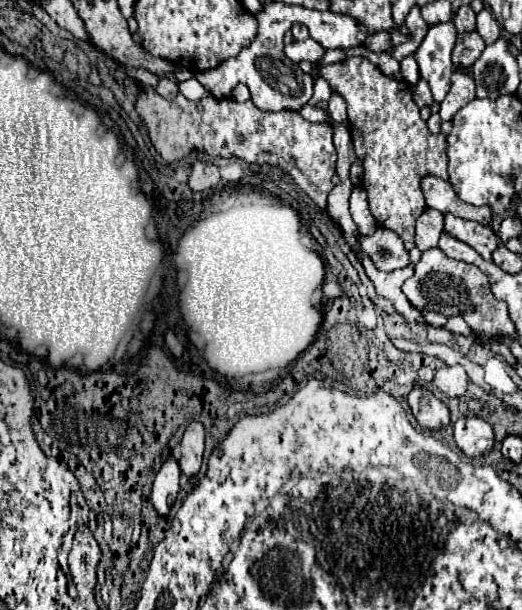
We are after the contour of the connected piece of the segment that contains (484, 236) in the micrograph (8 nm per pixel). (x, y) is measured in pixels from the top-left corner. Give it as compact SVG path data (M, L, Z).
M445 215L445 231L471 245L483 259L491 261L491 253L497 247L497 235L491 231L491 227L481 225L477 221L467 221L467 219L459 219L455 215Z

